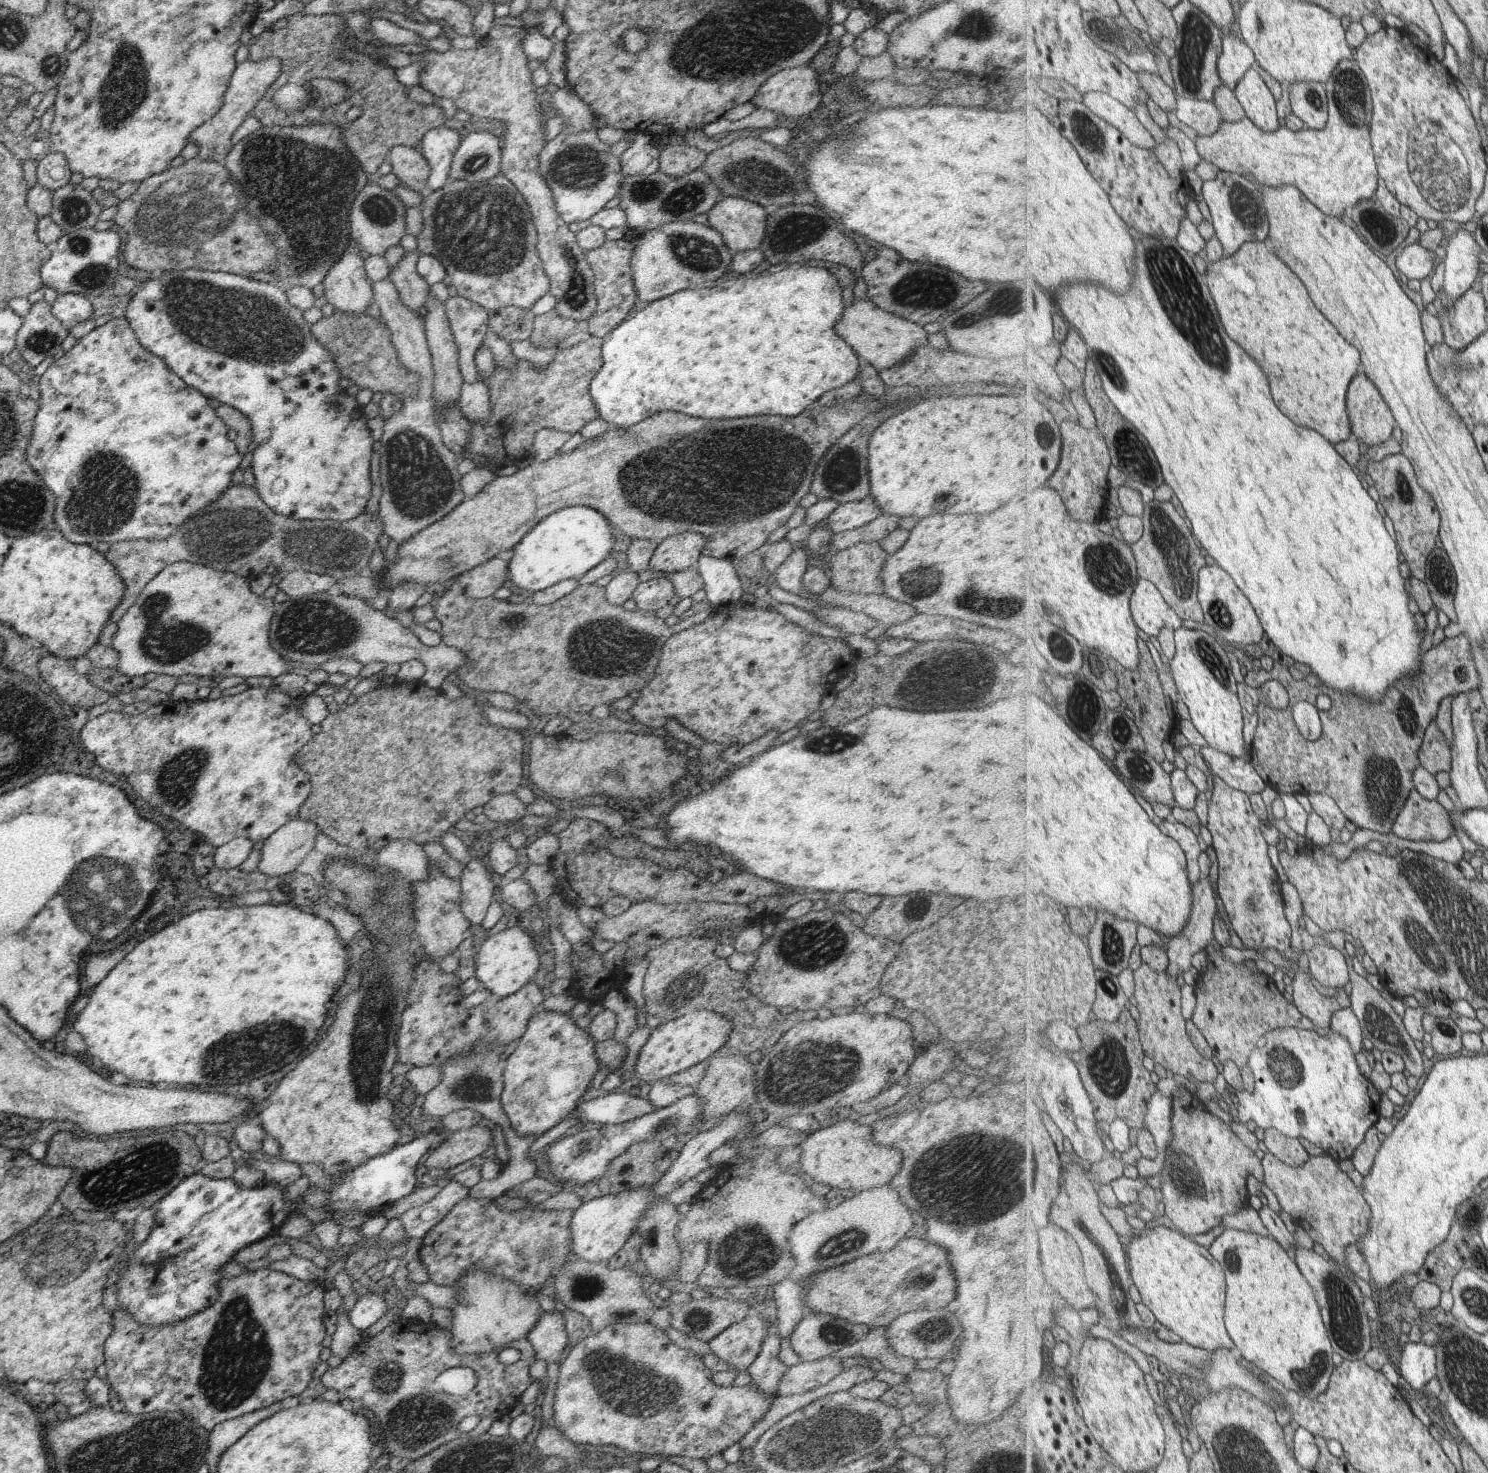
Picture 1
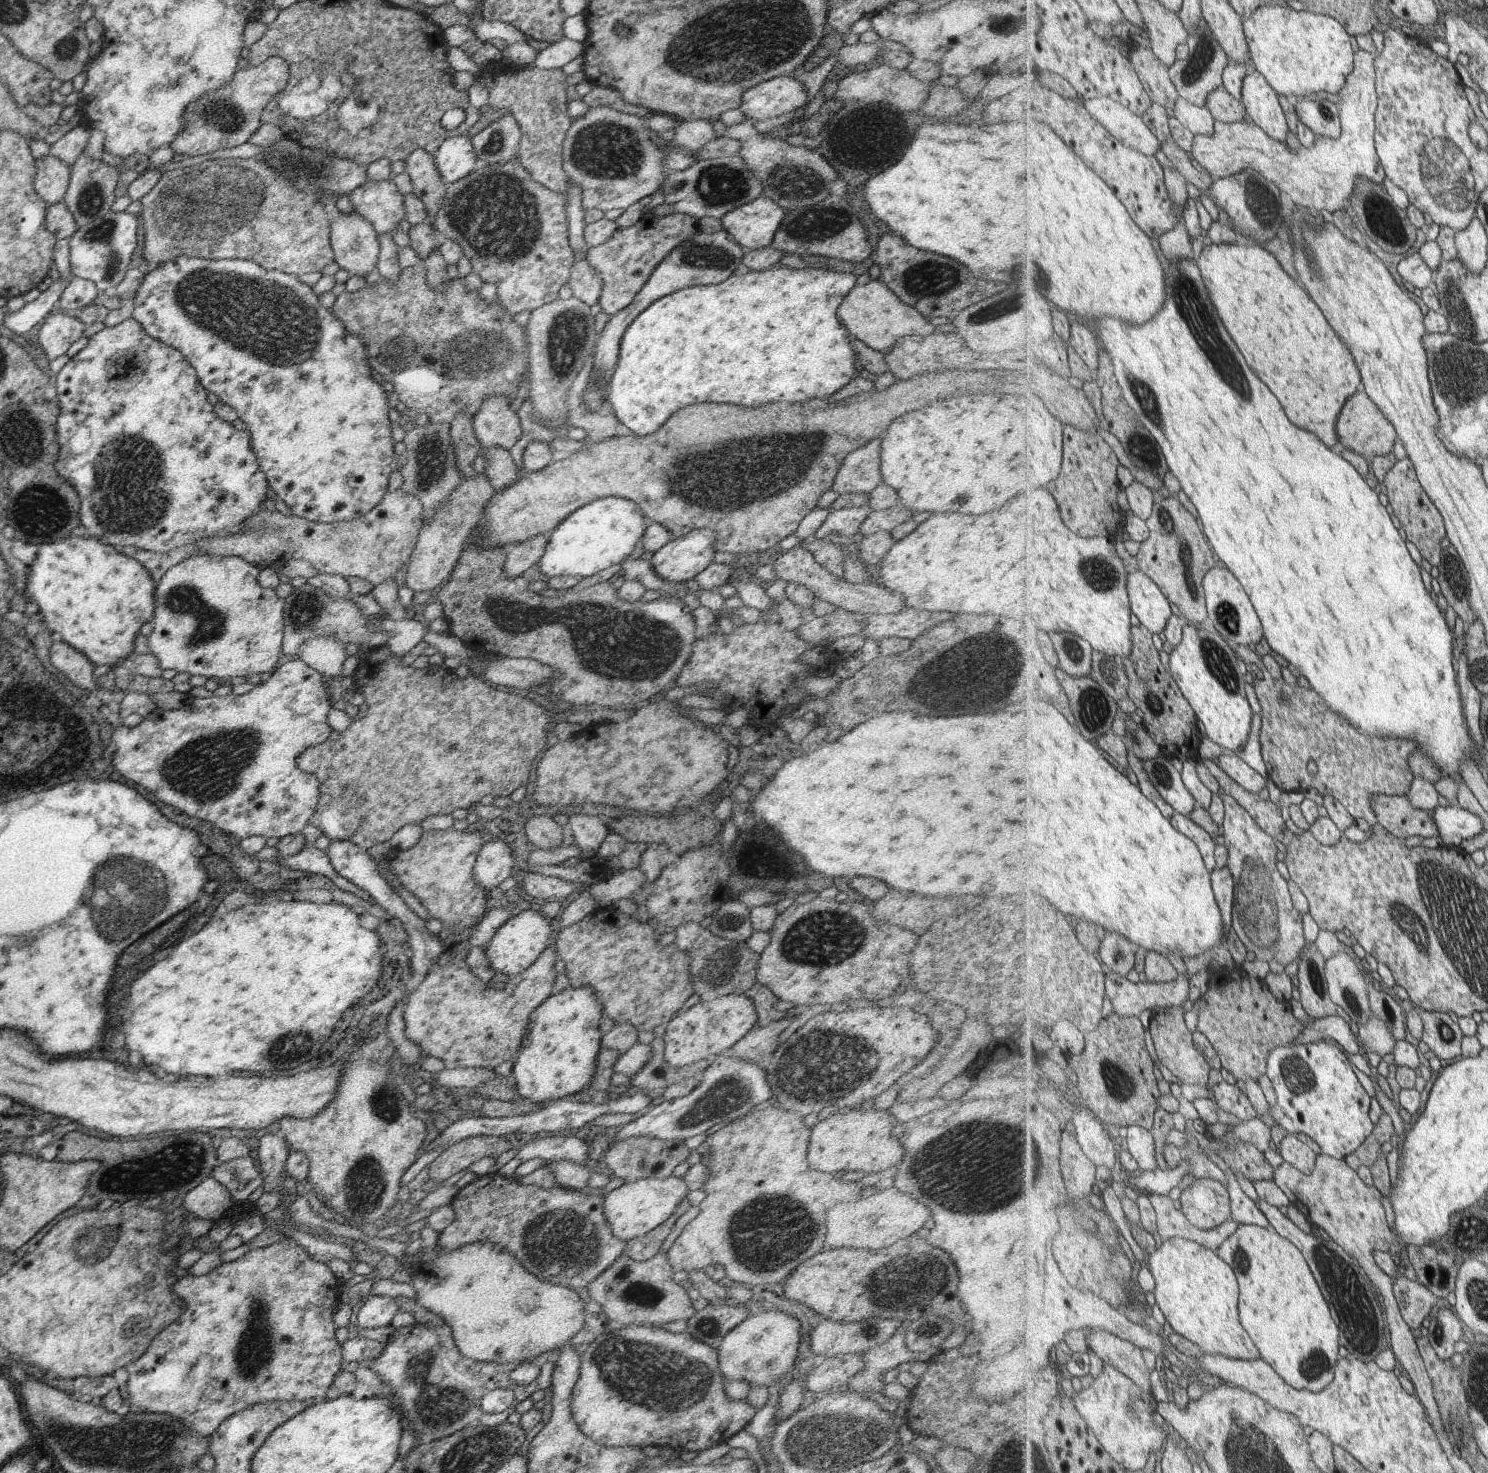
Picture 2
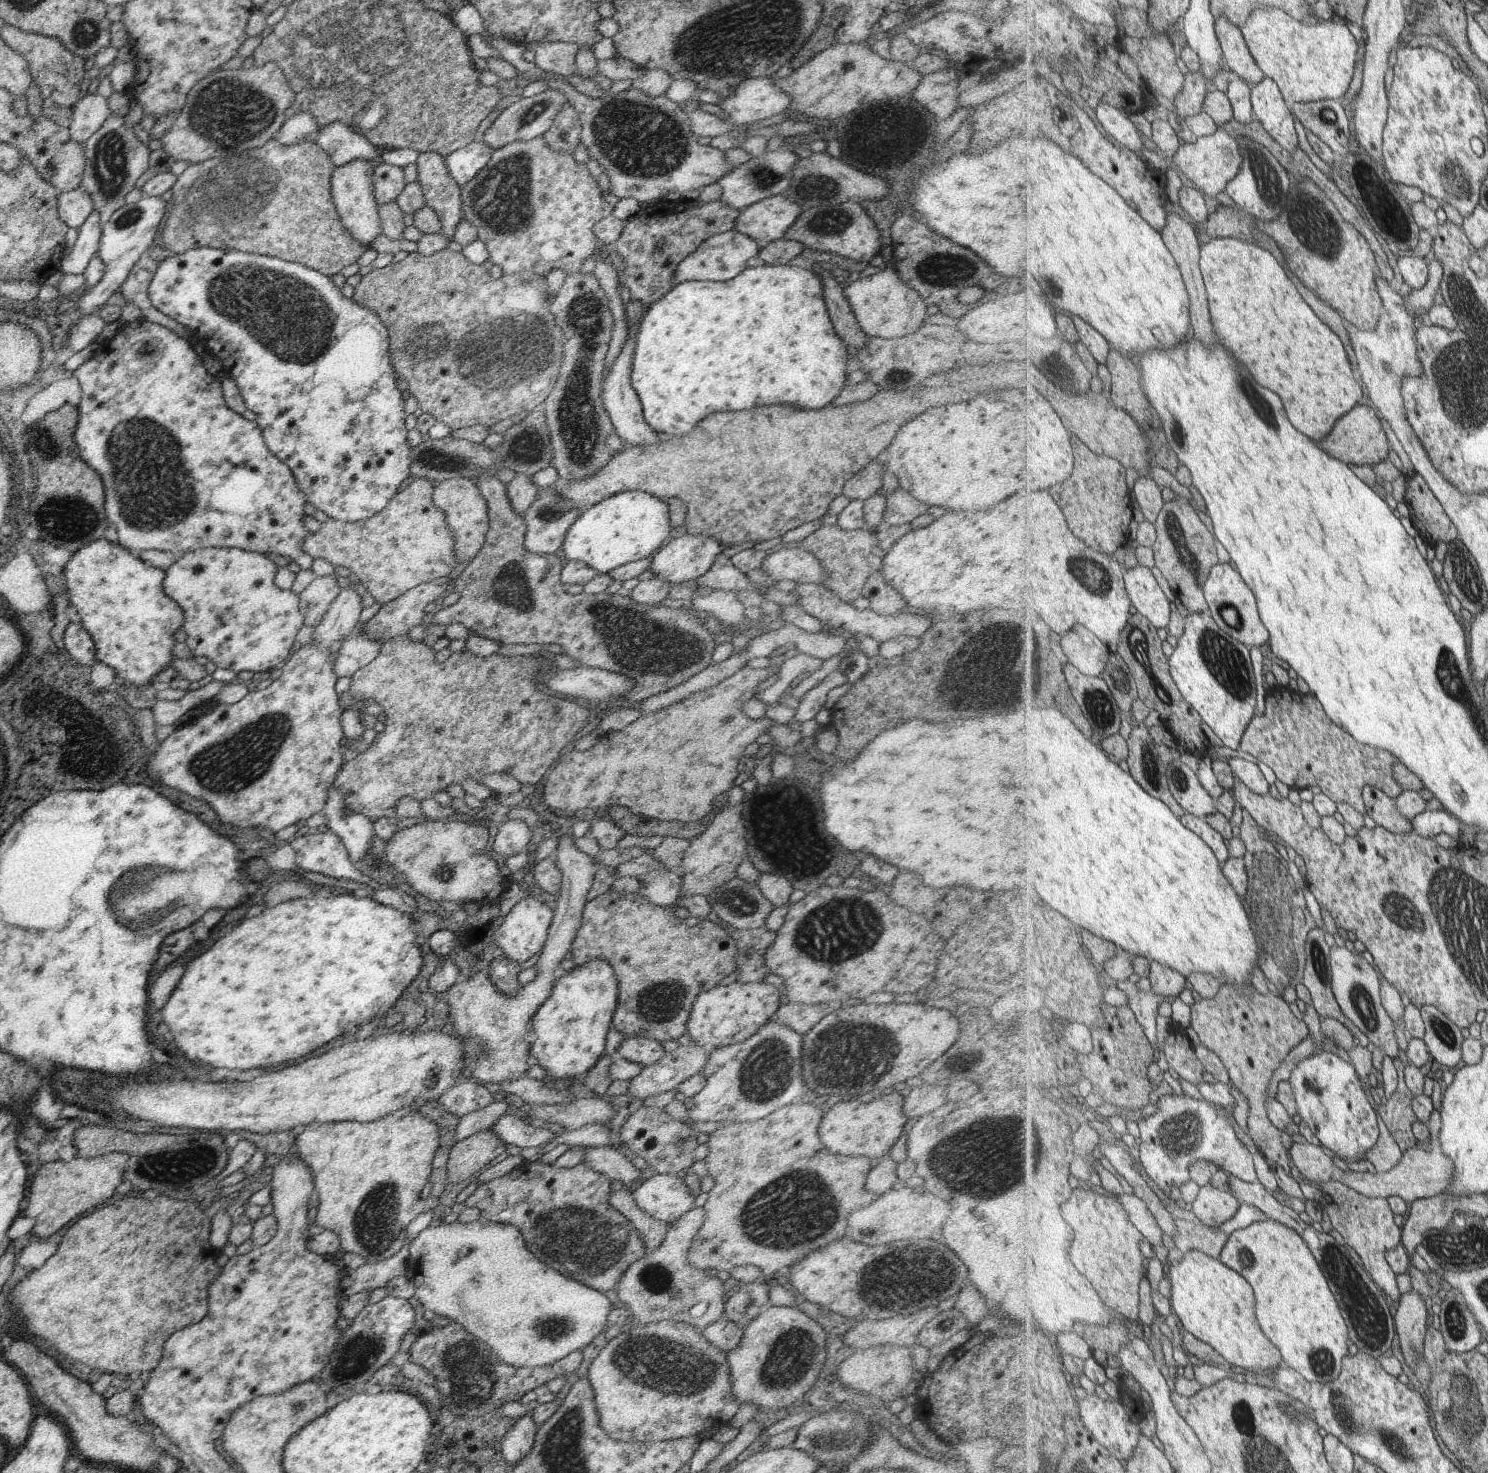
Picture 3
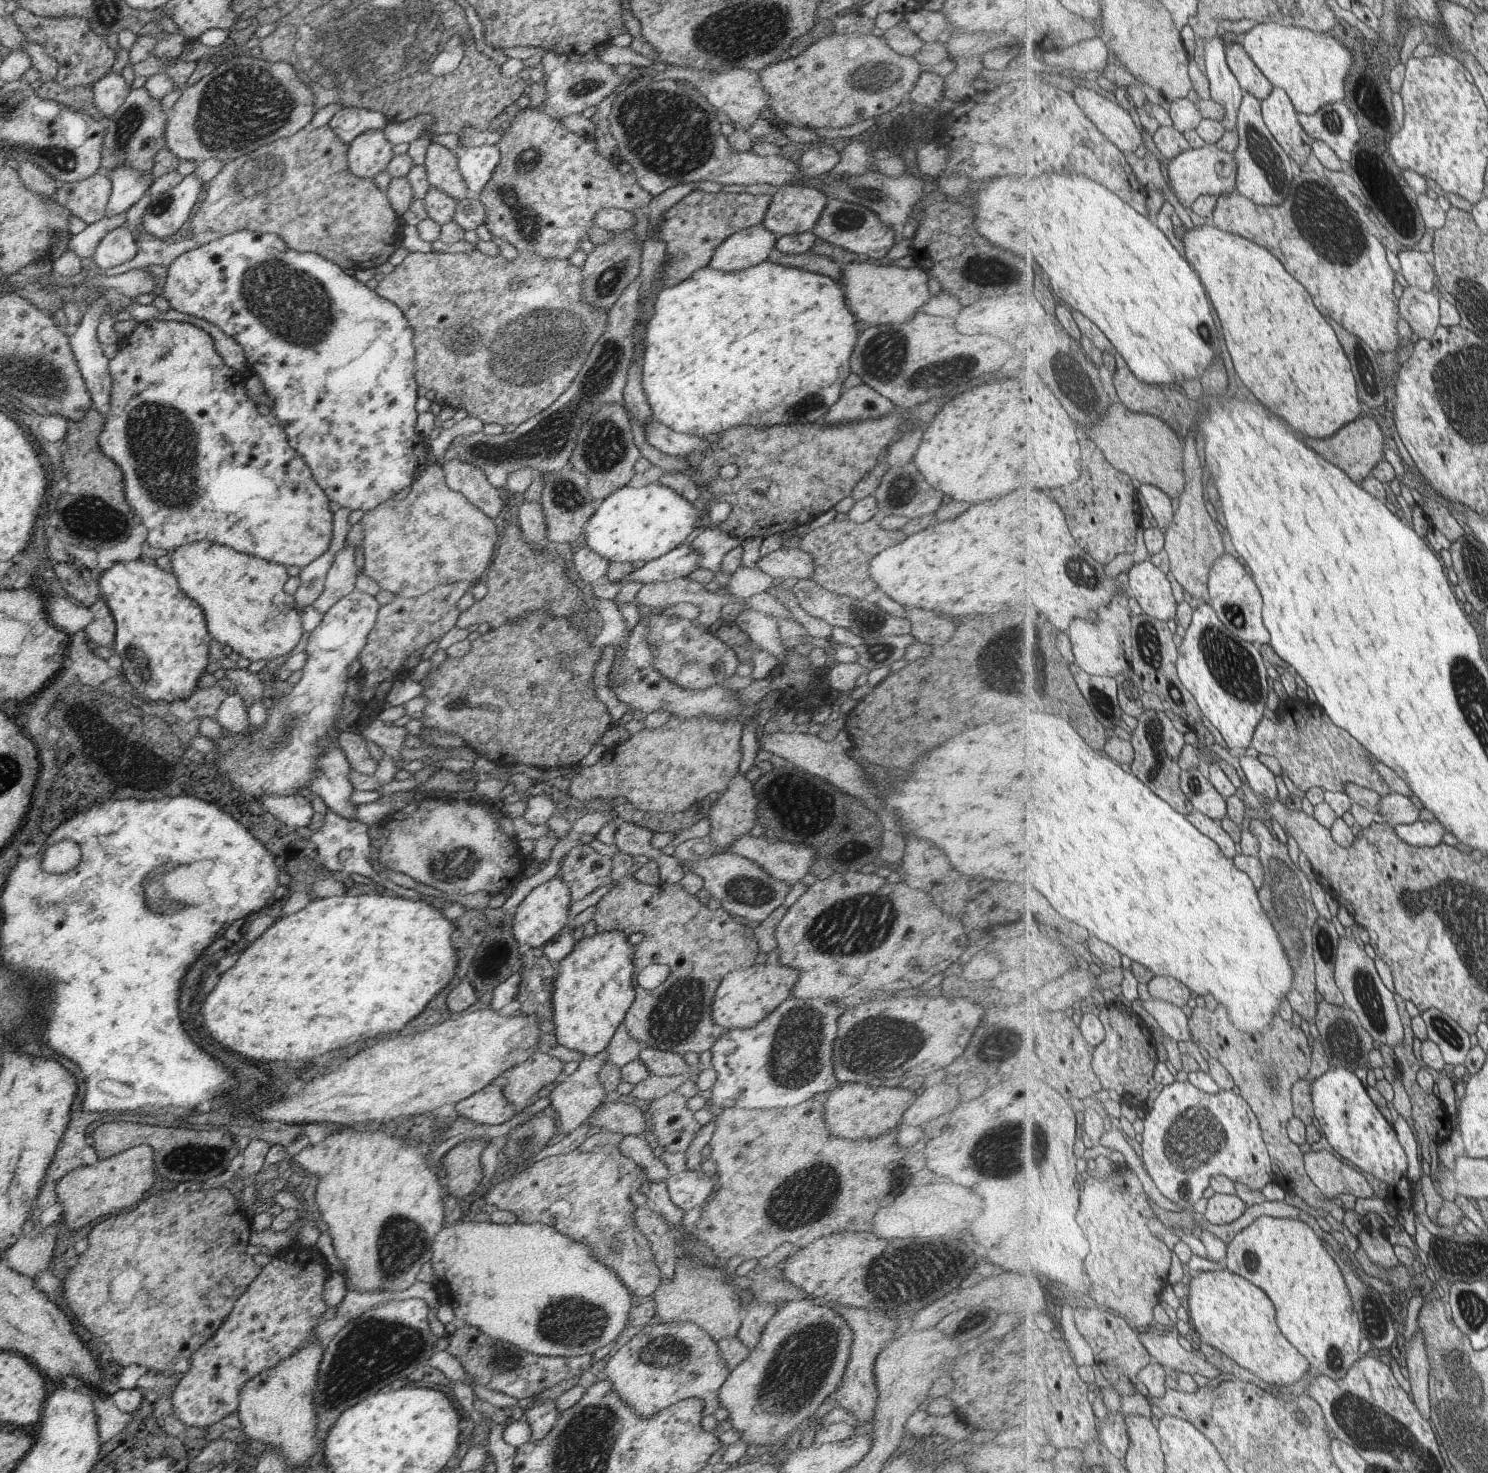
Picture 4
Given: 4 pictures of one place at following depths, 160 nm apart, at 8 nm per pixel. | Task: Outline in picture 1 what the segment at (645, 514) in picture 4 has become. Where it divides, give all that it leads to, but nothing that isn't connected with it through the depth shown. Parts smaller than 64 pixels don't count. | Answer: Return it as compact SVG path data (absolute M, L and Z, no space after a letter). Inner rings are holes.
M588 506L565 507L541 519L523 538L508 552L508 576L517 588L528 590L529 594L543 590L559 581L583 576L593 566L599 564L611 552L613 533L610 522L602 512Z

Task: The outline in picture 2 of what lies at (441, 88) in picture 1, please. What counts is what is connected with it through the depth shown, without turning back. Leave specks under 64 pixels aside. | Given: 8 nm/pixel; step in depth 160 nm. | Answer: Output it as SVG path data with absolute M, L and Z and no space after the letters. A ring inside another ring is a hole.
M534 66L523 67L517 72L493 74L483 82L482 74L473 74L473 86L476 82L483 84L487 90L485 105L494 109L507 109L507 114L513 116L521 130L521 138L517 142L515 159L525 168L531 180L547 188L549 192L565 194L565 172L561 168L561 144L565 138L565 132L571 126L572 121L567 116L567 98L565 98L566 84L561 81L567 80L567 76L559 68L537 69ZM575 258L575 264L571 266L569 286L573 290L573 296L579 301L585 302L589 307L598 302L602 290L602 282L597 271L589 268L579 258Z

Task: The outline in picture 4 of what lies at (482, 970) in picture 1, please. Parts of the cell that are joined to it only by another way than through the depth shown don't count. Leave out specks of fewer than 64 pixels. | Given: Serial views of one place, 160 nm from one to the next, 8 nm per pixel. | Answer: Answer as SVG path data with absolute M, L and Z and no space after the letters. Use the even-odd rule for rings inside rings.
M555 875L548 881L543 881L540 885L532 887L517 905L514 920L510 931L519 946L543 947L552 940L555 934L566 925L569 920L568 908L572 903L568 886Z

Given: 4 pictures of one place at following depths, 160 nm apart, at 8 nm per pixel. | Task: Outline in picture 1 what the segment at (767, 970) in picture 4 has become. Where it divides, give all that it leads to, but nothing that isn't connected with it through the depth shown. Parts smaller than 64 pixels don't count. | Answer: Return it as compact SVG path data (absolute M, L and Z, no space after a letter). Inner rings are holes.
M706 1009L691 1011L667 1023L661 1023L650 1030L648 1039L640 1048L634 1066L635 1075L641 1076L647 1083L668 1078L676 1072L709 1059L715 1050L728 1042L729 1032L731 1032L731 1021L724 1015Z

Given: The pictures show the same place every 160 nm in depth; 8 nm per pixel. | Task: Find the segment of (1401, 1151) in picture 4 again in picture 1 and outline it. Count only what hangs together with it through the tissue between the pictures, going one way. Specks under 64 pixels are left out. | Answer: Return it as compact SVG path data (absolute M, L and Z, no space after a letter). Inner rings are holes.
M1287 1027L1285 1030L1275 1030L1271 1034L1266 1034L1261 1040L1258 1040L1257 1048L1252 1052L1250 1056L1250 1062L1248 1064L1255 1077L1255 1090L1249 1095L1245 1096L1244 1104L1241 1105L1242 1121L1252 1120L1259 1127L1264 1130L1277 1129L1280 1130L1284 1135L1293 1138L1305 1138L1314 1145L1319 1146L1325 1151L1325 1154L1333 1157L1338 1162L1349 1160L1355 1150L1363 1144L1365 1140L1365 1134L1367 1130L1377 1124L1379 1120L1379 1098L1381 1098L1381 1092L1373 1086L1373 1082L1370 1082L1368 1078L1365 1078L1359 1070L1359 1064L1357 1064L1356 1052L1352 1047L1352 1044L1346 1037L1335 1033L1333 1030L1329 1030L1329 1036L1321 1036L1317 1030L1314 1029L1299 1029L1297 1027Z

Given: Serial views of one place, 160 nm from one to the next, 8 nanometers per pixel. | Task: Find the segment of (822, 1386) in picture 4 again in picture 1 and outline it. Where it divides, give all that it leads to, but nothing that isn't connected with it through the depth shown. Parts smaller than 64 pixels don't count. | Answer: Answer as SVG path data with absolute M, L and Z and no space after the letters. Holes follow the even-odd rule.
M761 1315L746 1316L712 1338L707 1346L717 1358L731 1366L735 1372L747 1370L757 1358L760 1346L768 1335L768 1322Z

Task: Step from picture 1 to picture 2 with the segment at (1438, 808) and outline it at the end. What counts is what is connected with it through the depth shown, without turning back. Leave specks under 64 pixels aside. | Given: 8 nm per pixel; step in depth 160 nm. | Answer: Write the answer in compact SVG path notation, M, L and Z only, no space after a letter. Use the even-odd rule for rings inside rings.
M1381 794L1371 796L1371 802L1378 827L1395 834L1396 838L1440 836L1439 828L1431 816L1433 811L1415 808L1407 796Z

